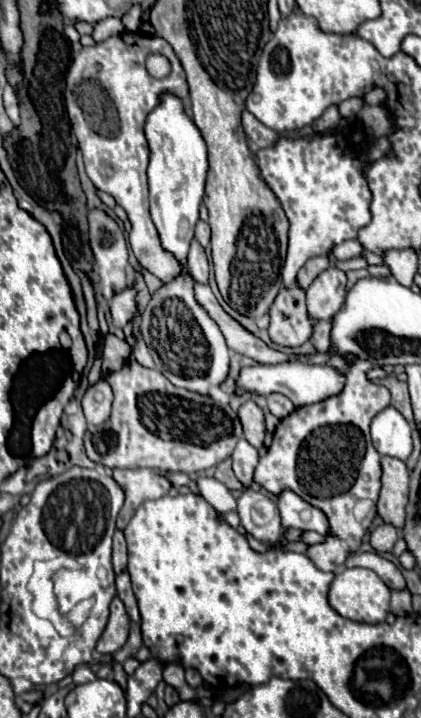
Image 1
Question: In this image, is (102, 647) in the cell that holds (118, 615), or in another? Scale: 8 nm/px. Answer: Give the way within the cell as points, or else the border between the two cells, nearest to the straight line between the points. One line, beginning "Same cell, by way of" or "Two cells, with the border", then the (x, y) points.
Same cell, by way of (109, 631)

